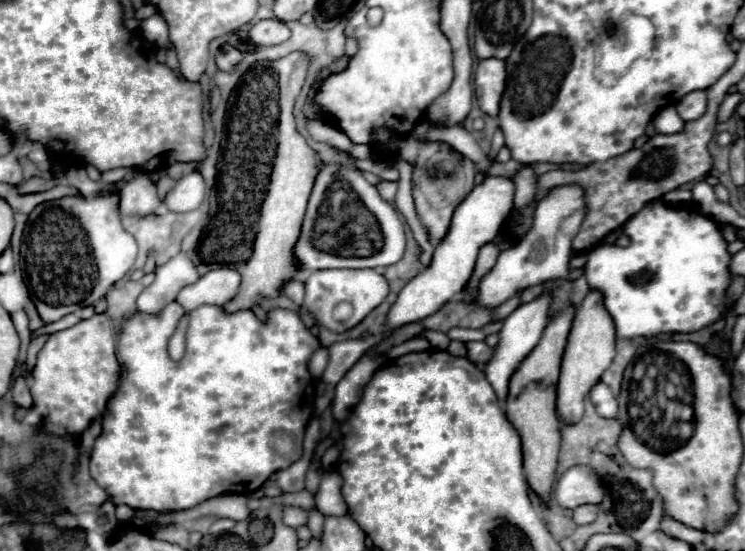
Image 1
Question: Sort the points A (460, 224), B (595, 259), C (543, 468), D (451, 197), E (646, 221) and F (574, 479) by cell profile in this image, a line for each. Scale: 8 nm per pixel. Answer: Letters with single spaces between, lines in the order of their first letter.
A
B E
C
D
F

